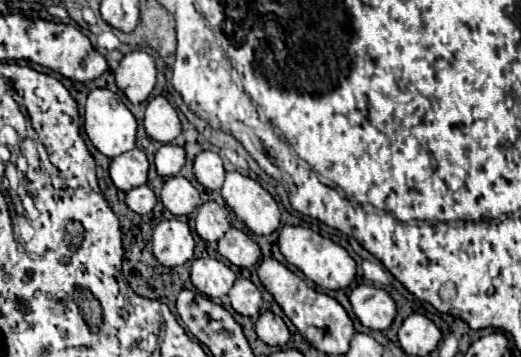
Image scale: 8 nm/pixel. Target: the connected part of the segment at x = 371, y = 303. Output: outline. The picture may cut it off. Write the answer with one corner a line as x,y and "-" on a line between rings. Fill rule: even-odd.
358,285
350,295
350,303
360,323
370,329
384,331
392,325
396,317
394,299
386,289
380,287
376,289
372,285

